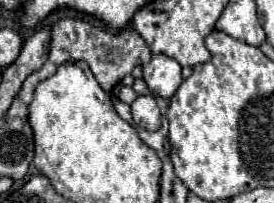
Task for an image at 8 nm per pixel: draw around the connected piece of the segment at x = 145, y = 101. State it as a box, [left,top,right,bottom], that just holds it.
[132,94,162,132]

